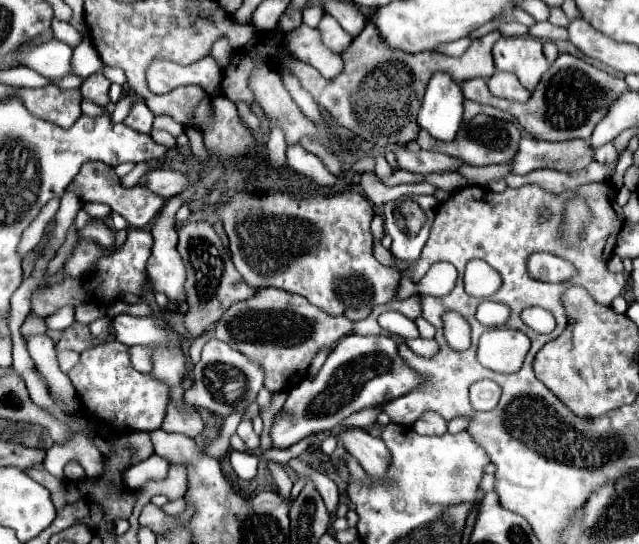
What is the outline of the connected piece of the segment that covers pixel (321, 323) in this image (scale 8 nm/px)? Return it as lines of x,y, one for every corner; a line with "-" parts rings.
278,288
258,290
252,298
244,302
232,304
222,318
216,322
216,338
226,342
230,348
242,352
252,362
262,366
264,370
264,386
270,392
276,390
292,390
306,378
306,368
314,354
322,346
336,344
346,334
388,334
378,326
378,316
384,310
398,310
408,318
420,316
420,298
410,296
402,302
392,302
386,306
376,306
368,318
360,322
352,322
344,316
330,316
324,310
310,304
306,298
298,294
290,294

